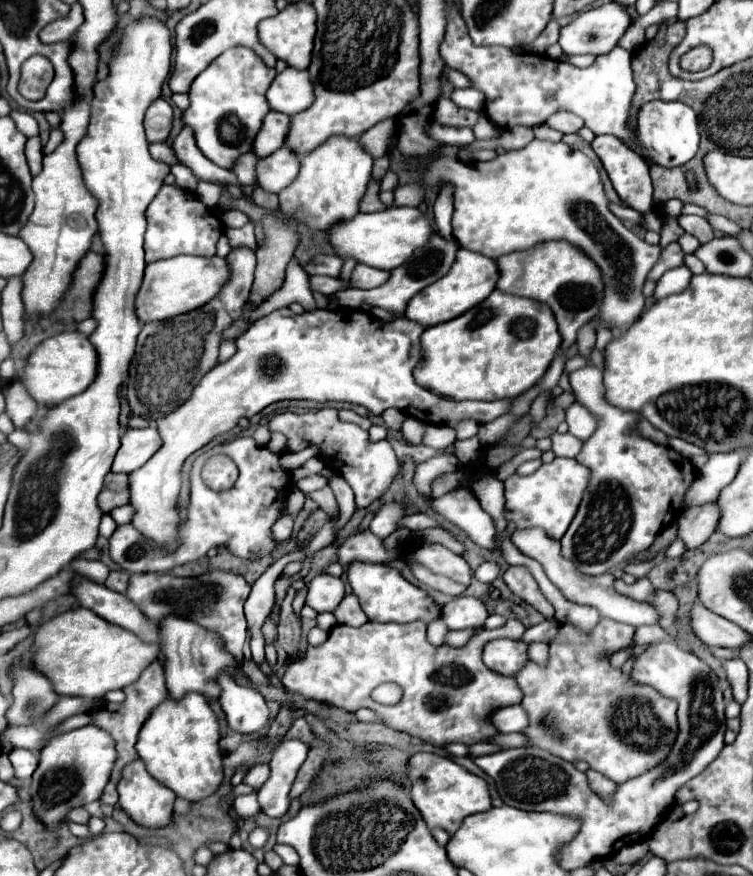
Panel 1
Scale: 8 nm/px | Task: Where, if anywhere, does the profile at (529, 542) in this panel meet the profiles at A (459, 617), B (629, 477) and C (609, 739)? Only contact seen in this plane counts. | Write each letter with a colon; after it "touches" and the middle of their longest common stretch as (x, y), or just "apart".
A: apart
B: touches (575, 565)
C: touches (618, 621)

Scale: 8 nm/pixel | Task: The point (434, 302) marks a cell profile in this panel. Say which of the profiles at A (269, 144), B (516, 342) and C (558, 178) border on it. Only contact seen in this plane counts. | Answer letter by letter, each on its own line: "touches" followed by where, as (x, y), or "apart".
A: apart
B: touches (463, 312)
C: touches (478, 253)

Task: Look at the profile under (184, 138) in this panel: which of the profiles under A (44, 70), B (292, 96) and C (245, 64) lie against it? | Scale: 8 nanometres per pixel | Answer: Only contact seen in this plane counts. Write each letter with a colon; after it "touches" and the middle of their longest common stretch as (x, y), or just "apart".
A: apart
B: apart
C: touches (202, 151)

